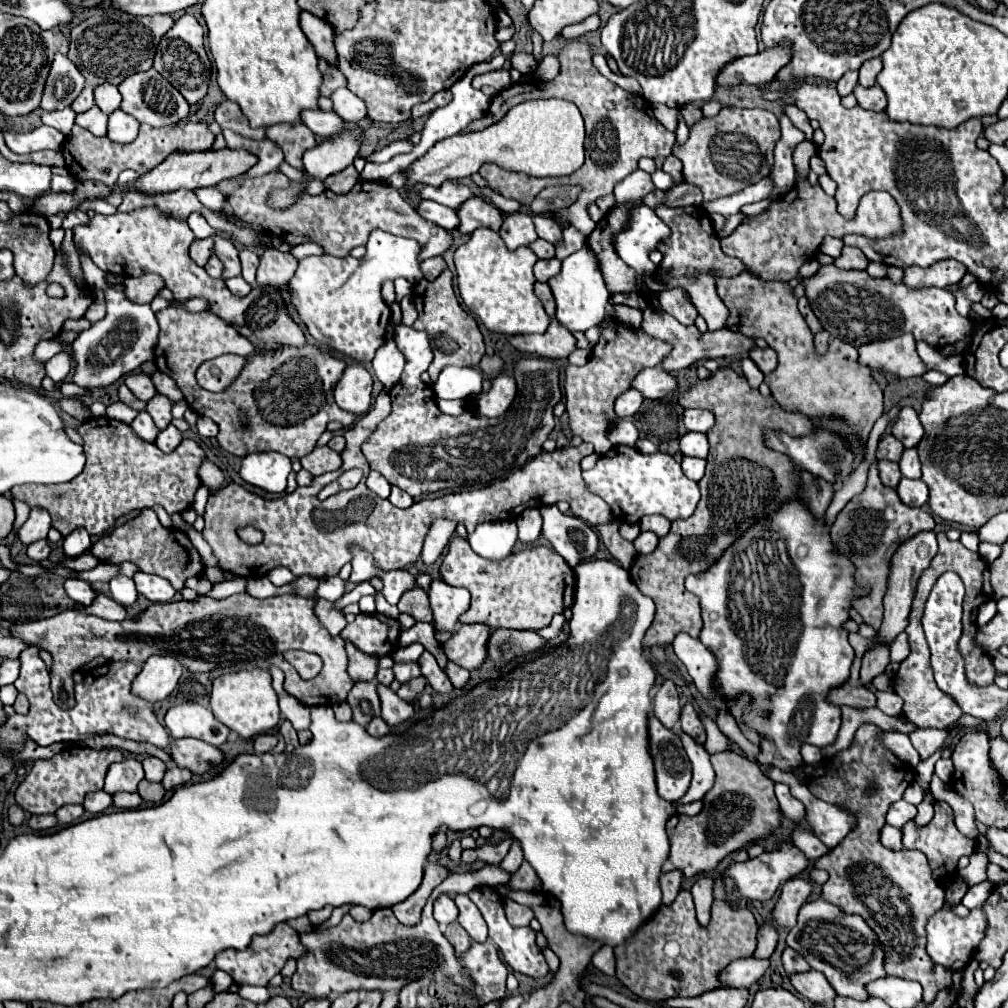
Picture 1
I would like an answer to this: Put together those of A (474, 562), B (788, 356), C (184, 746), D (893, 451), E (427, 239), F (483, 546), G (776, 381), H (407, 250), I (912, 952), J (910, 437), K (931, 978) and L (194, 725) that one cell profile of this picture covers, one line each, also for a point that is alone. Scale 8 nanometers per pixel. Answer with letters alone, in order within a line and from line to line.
A
B G
C
D
E
F
H
I K
J
L

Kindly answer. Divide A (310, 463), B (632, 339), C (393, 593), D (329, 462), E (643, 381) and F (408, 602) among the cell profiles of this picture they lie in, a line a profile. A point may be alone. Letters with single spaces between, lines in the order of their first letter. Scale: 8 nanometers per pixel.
A D
B
C
E
F

